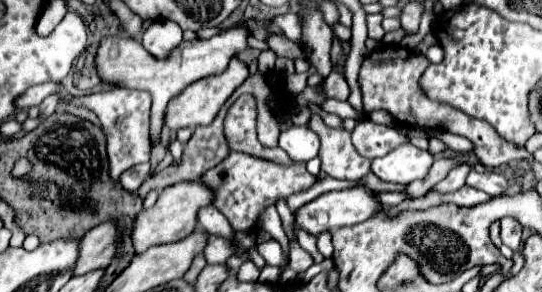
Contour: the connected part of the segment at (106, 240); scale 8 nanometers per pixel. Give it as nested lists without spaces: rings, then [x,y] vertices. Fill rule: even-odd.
[[[98,225],[86,233],[78,245],[74,275],[86,275],[96,269],[106,269],[116,253],[116,225]]]

